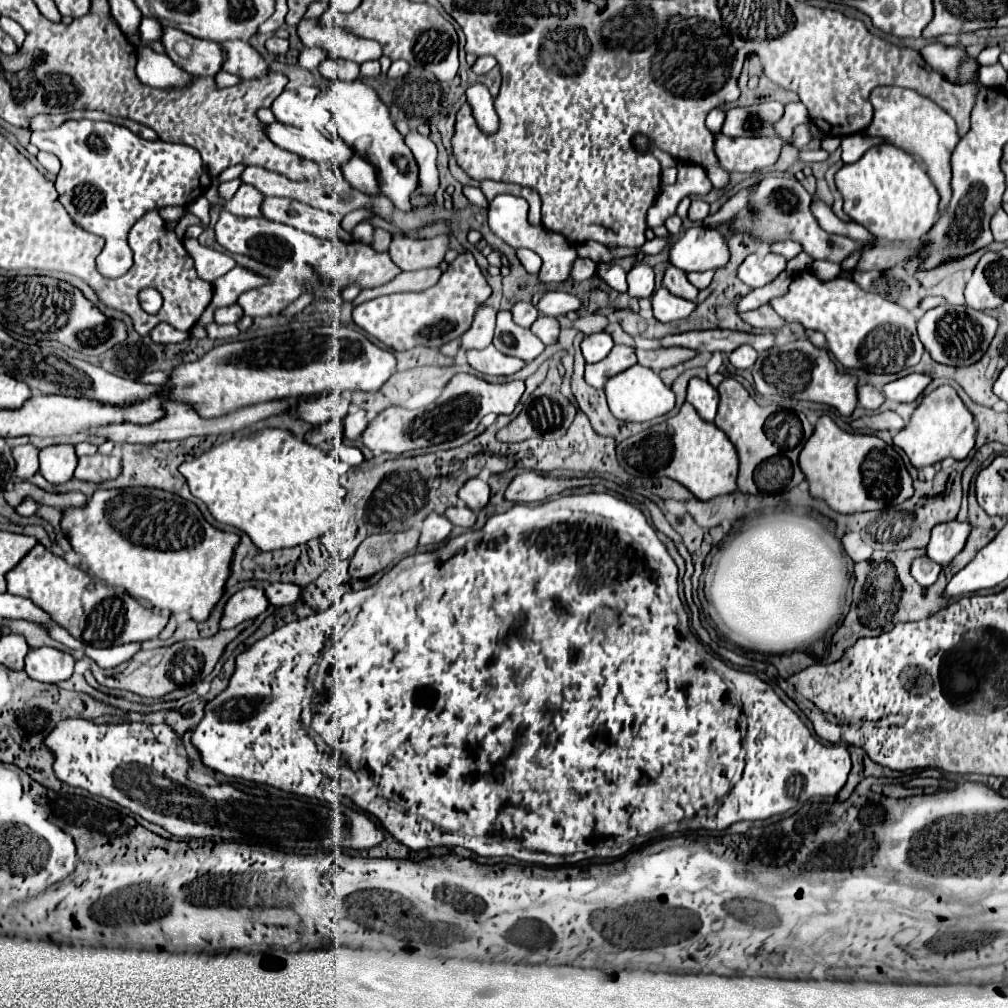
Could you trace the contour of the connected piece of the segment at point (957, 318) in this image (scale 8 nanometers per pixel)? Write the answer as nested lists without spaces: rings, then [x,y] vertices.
[[[941,305],[935,309],[929,309],[919,321],[917,321],[917,333],[925,349],[931,353],[931,357],[937,363],[963,367],[977,363],[983,353],[987,351],[991,337],[997,331],[997,321],[983,311],[971,309],[971,307],[957,307],[957,305]]]

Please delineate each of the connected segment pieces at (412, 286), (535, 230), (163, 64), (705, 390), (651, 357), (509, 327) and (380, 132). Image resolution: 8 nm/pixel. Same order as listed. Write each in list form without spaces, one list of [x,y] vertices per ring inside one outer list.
[[[433,267],[433,269],[421,269],[421,271],[411,271],[411,273],[401,273],[397,275],[393,281],[389,281],[387,285],[381,285],[381,287],[375,287],[375,289],[363,289],[355,299],[353,299],[353,305],[359,305],[359,303],[365,303],[373,297],[379,297],[379,295],[387,295],[387,293],[395,293],[395,291],[423,291],[423,289],[429,289],[431,285],[435,285],[441,277],[441,269]]]
[[[499,195],[493,197],[489,203],[489,227],[491,231],[503,239],[507,245],[519,249],[519,247],[527,247],[531,251],[535,251],[541,259],[543,259],[543,267],[539,271],[539,279],[545,283],[561,283],[565,279],[569,279],[569,271],[573,261],[577,259],[577,251],[575,247],[571,247],[561,235],[551,233],[543,227],[533,227],[527,221],[527,210],[529,206],[525,199],[515,197],[515,195]]]
[[[143,47],[139,51],[139,61],[137,61],[137,77],[157,89],[167,89],[167,87],[185,87],[193,79],[189,73],[179,69],[167,55],[155,53],[149,47]]]
[[[693,377],[687,387],[687,401],[697,409],[699,417],[703,417],[705,421],[715,419],[717,405],[719,405],[719,393],[707,381]]]
[[[667,347],[667,349],[651,349],[651,351],[637,349],[635,353],[639,359],[639,365],[649,367],[655,373],[669,369],[669,367],[675,367],[675,365],[689,361],[691,357],[697,355],[693,349],[685,349],[685,347]]]
[[[499,311],[497,313],[497,327],[495,327],[495,337],[493,337],[493,345],[511,357],[519,357],[523,361],[533,361],[543,349],[545,345],[525,327],[519,327],[513,317],[511,311]]]
[[[359,79],[351,81],[351,83],[331,81],[325,95],[329,101],[329,111],[333,113],[333,125],[337,127],[337,135],[347,145],[355,147],[357,141],[363,139],[363,135],[369,135],[369,145],[359,153],[375,165],[375,169],[379,173],[381,195],[389,197],[391,203],[395,205],[395,209],[405,211],[405,213],[413,211],[411,193],[415,193],[415,189],[419,187],[419,169],[413,159],[413,153],[409,151],[409,147],[403,141],[403,135],[395,129],[385,103],[375,95],[375,91],[369,85],[361,83]]]

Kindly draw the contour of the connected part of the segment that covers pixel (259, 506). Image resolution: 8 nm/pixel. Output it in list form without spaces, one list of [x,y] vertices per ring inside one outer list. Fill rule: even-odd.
[[[267,427],[255,437],[233,437],[209,449],[201,457],[183,463],[179,471],[187,479],[191,493],[209,507],[211,515],[219,523],[245,531],[261,551],[275,551],[307,543],[329,531],[343,517],[345,487],[329,471],[327,453],[319,447],[311,447],[303,439],[297,439],[293,433],[283,429]]]

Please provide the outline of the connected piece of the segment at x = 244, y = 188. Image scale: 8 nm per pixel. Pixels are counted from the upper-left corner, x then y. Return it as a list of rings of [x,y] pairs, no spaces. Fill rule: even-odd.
[[[241,185],[233,195],[233,199],[225,203],[225,207],[233,215],[261,217],[261,201],[263,201],[263,195],[257,189],[253,189],[251,185]]]

